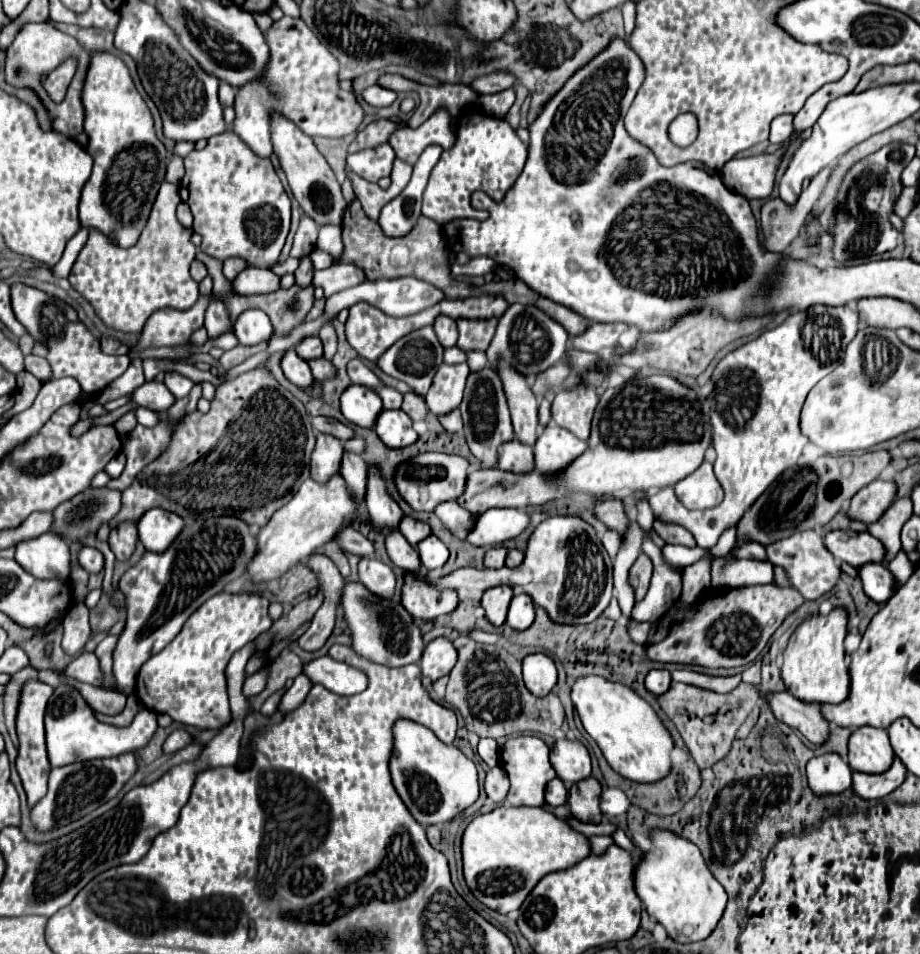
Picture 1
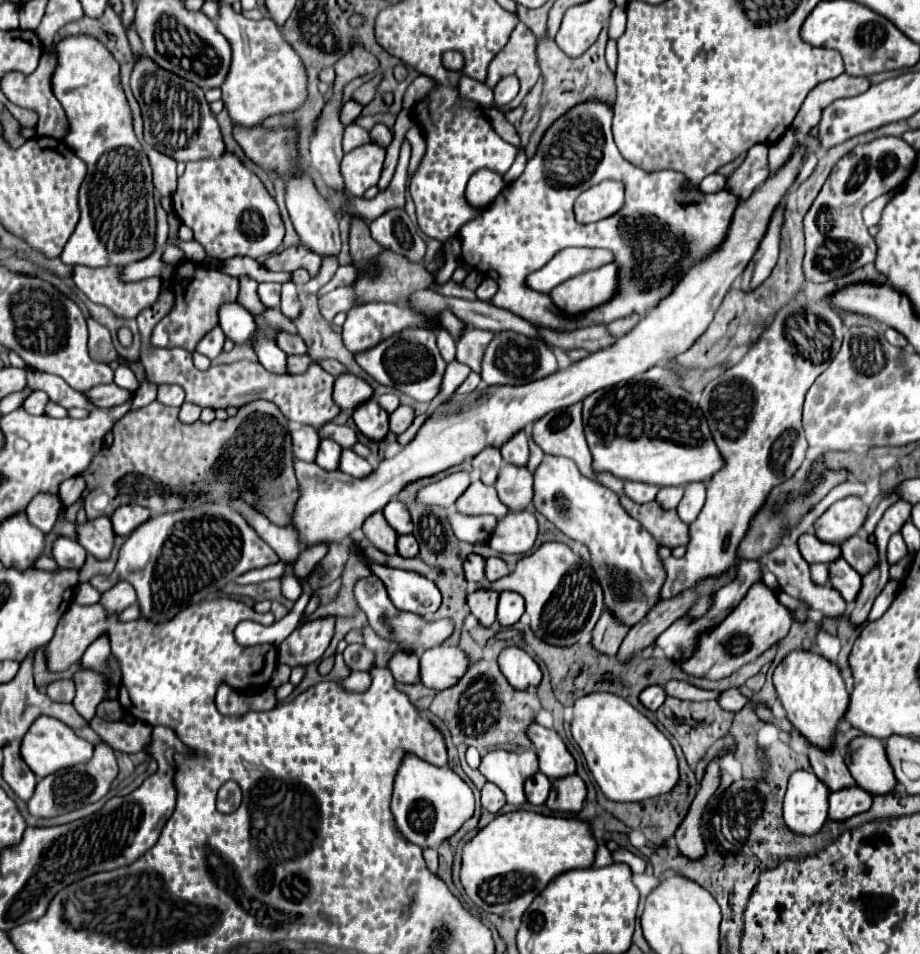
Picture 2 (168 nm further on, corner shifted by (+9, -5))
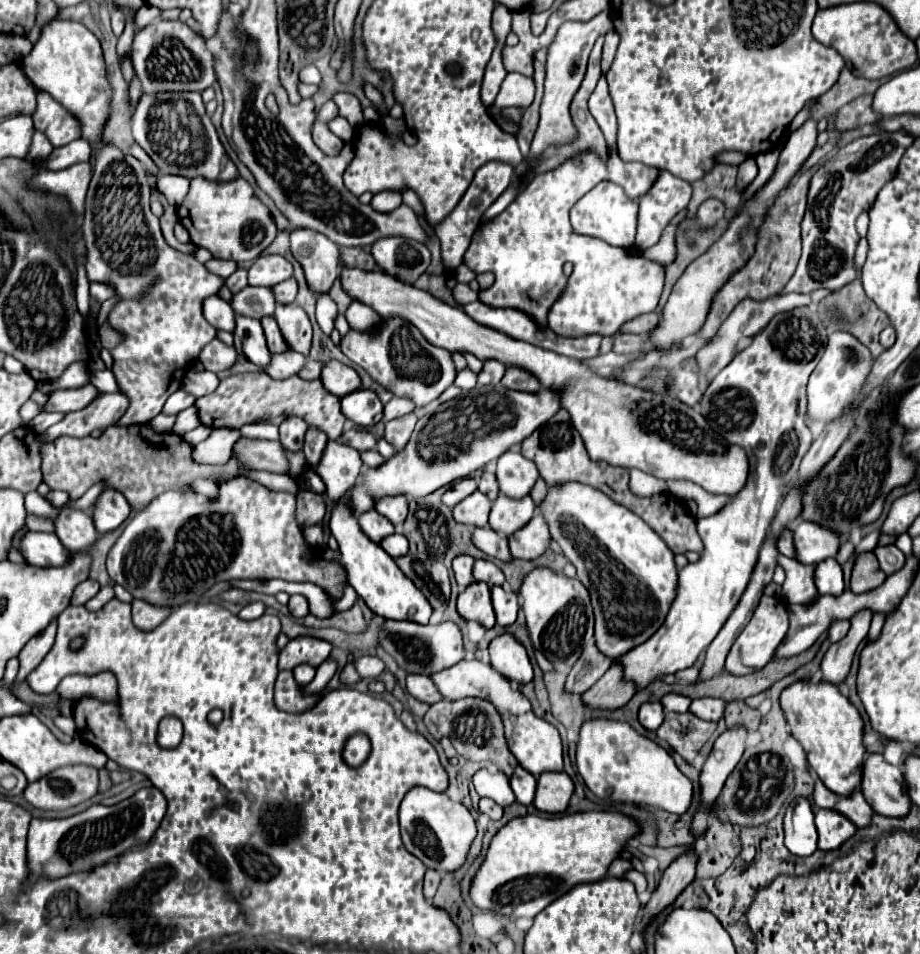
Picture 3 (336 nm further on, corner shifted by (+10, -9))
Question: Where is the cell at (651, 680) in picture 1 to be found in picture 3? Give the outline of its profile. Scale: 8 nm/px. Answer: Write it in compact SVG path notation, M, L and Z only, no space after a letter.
M644 703L640 707L640 723L644 729L650 729L650 731L656 731L664 721L664 709L660 703Z

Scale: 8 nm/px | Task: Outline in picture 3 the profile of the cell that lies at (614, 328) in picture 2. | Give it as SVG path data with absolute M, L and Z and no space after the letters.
M646 313L646 315L640 315L628 323L622 325L622 333L648 333L652 331L656 325L658 325L658 313Z

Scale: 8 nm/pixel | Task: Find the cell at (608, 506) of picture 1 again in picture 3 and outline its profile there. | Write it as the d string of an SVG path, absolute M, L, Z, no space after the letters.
M582 483L550 487L538 509L590 593L600 653L616 659L648 641L662 627L678 589L678 567L664 539L630 509Z

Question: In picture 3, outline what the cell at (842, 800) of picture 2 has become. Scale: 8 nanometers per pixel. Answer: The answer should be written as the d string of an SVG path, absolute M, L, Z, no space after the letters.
M818 809L814 823L816 823L816 831L818 831L818 849L820 851L834 851L856 833L856 827L834 811Z

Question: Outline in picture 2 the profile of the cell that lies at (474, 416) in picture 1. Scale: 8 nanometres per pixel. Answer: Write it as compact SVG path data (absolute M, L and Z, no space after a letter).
M485 447L479 455L475 455L471 459L471 467L477 469L479 479L487 485L495 483L501 465L503 465L503 457L501 457L501 451L497 447Z

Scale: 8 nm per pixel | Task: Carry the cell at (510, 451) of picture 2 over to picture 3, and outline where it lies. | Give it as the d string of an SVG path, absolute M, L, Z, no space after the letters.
M506 451L498 459L496 479L500 485L500 493L504 493L510 499L522 499L530 495L540 475L534 461L522 457L518 451Z

